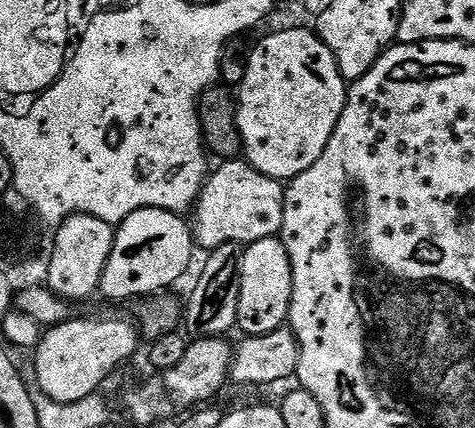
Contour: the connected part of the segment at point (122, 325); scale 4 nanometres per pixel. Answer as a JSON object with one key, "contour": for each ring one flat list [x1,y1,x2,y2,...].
{"contour":[[77,317,49,326,43,332,42,342,32,353,37,387,56,403,74,404,86,396,97,394,102,389,101,385,137,351,138,341,140,342,140,333,133,320,121,321,118,317,110,317,107,321,97,321,94,317]]}

